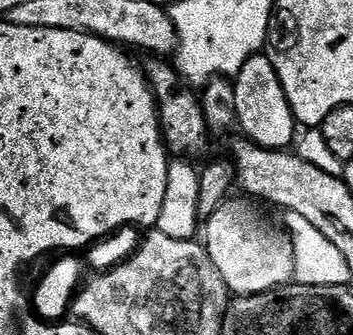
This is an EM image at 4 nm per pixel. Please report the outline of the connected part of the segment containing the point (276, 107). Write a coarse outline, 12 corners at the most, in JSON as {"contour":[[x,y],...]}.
{"contour":[[270,57],[234,76],[237,124],[264,148],[289,148],[298,125]]}

